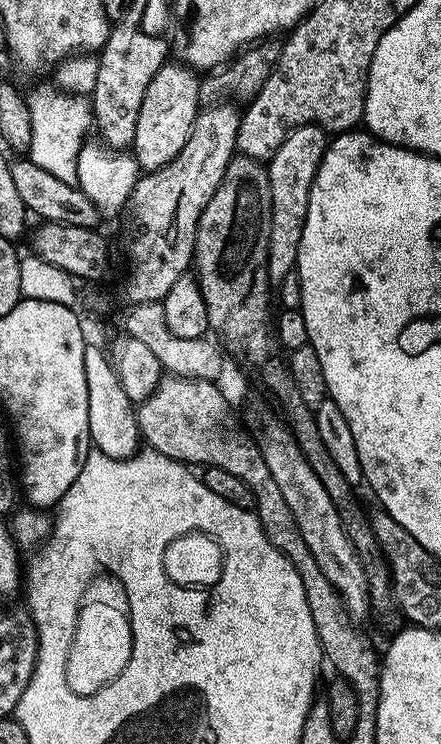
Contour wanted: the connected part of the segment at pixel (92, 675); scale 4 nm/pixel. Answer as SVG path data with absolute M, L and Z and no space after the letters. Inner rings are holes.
M84 598L84 604L78 605L78 614L76 637L67 654L65 679L66 690L75 700L108 692L122 670L127 669L128 652L134 650L126 620L122 618L122 608L98 606L94 600Z

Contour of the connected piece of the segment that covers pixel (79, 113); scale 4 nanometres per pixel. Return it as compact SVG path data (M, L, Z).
M92 54L69 56L55 67L54 78L64 90L84 96L67 96L64 92L36 92L30 96L32 113L32 137L26 151L27 159L34 161L42 170L62 178L62 182L76 184L78 154L86 143L88 128L93 127L94 113L88 95L98 80L99 59Z

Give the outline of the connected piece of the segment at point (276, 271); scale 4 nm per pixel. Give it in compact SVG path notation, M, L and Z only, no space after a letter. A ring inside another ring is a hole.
M303 124L293 128L278 146L278 150L267 161L270 178L270 238L268 239L268 279L279 282L286 278L296 267L298 246L302 242L302 230L306 226L306 214L310 206L310 186L314 174L324 157L330 143L329 133L316 124Z

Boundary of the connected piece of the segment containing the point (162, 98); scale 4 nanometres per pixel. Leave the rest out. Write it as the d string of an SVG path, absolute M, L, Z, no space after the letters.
M165 62L158 70L158 74L154 74L150 86L146 86L146 98L142 98L142 110L138 110L138 126L134 126L134 138L130 145L130 152L136 157L137 164L144 172L158 170L174 162L174 158L178 158L182 146L186 146L186 138L190 138L190 130L202 107L198 98L201 77L183 62L172 63Z

